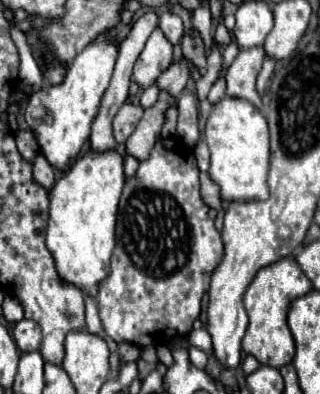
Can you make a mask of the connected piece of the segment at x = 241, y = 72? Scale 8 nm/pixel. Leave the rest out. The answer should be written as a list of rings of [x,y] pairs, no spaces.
[[[262,46],[240,50],[226,72],[226,94],[232,98],[242,98],[252,102],[260,112],[264,112],[262,98],[256,92],[256,76],[262,68],[264,50]]]

